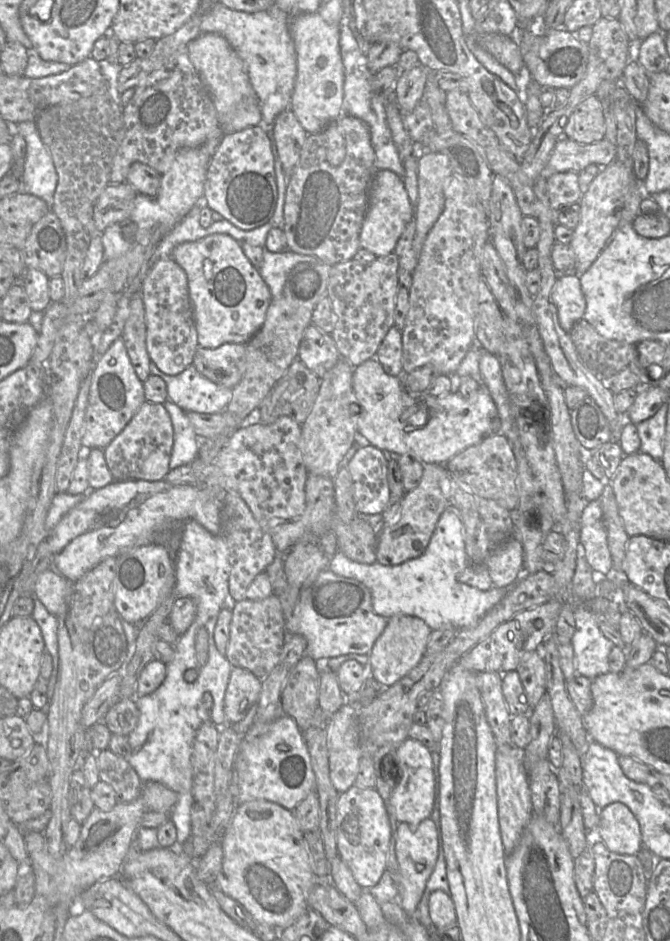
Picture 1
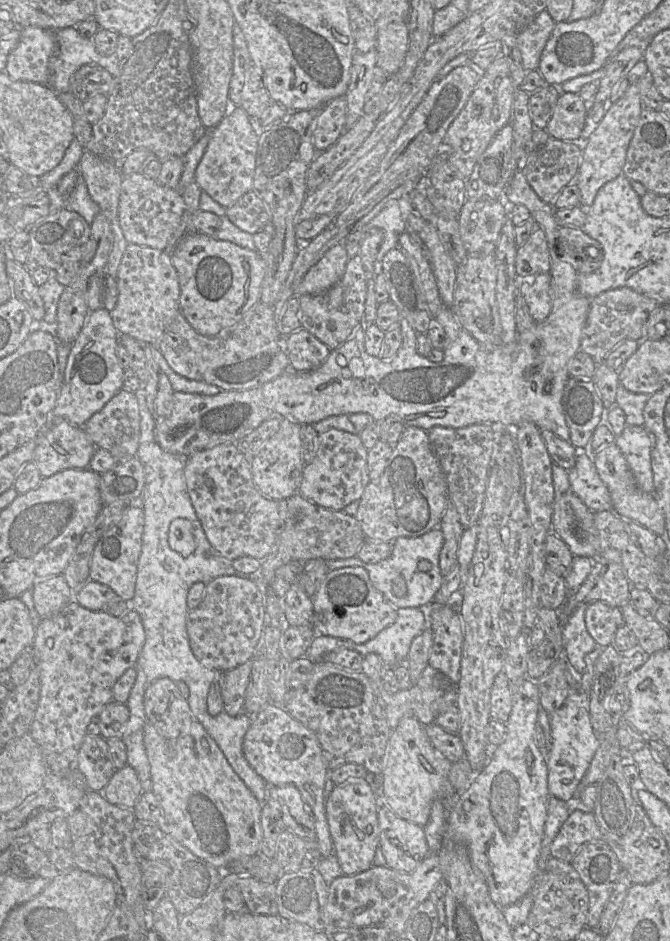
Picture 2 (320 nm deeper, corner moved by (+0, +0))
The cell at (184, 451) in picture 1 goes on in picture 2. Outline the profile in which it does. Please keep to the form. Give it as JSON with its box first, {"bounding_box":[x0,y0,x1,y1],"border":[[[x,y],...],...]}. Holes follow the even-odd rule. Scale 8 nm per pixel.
{"bounding_box":[121,387,294,805],"border":[[[141,387],[134,394],[138,401],[141,418],[137,458],[145,470],[145,485],[139,498],[144,512],[144,530],[135,593],[128,603],[130,608],[140,616],[145,632],[145,643],[135,665],[136,680],[126,702],[130,715],[121,739],[126,746],[127,764],[136,771],[142,790],[152,792],[150,764],[144,746],[144,726],[147,722],[144,694],[149,685],[158,678],[166,677],[173,682],[183,681],[189,687],[187,701],[194,717],[213,738],[235,773],[262,805],[265,804],[268,784],[249,765],[243,754],[243,741],[252,718],[244,713],[232,717],[224,709],[217,716],[209,714],[208,692],[220,672],[203,666],[191,650],[186,629],[186,617],[189,611],[187,595],[190,587],[196,582],[207,584],[217,577],[232,575],[251,579],[264,596],[267,594],[267,588],[270,587],[280,599],[284,599],[294,582],[276,577],[267,585],[260,571],[250,575],[242,574],[235,570],[232,561],[220,555],[212,547],[187,492],[184,477],[185,459],[166,452],[158,445],[155,440],[155,421],[147,407],[145,391]],[[178,518],[188,520],[194,529],[196,549],[189,556],[182,556],[169,546],[169,527],[172,521]]]}

